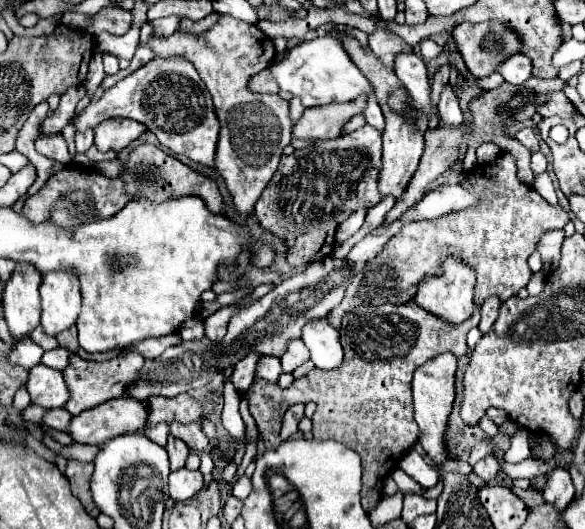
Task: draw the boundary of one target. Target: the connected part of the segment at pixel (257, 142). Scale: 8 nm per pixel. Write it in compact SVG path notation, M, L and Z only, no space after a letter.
M222 16L210 30L194 36L174 32L168 38L150 36L146 46L160 58L184 58L196 66L202 82L212 94L214 108L220 120L220 138L216 150L216 170L232 194L234 208L240 214L252 214L254 204L278 168L284 146L290 144L290 102L278 94L254 94L248 90L248 80L268 68L276 56L272 40L254 24Z

